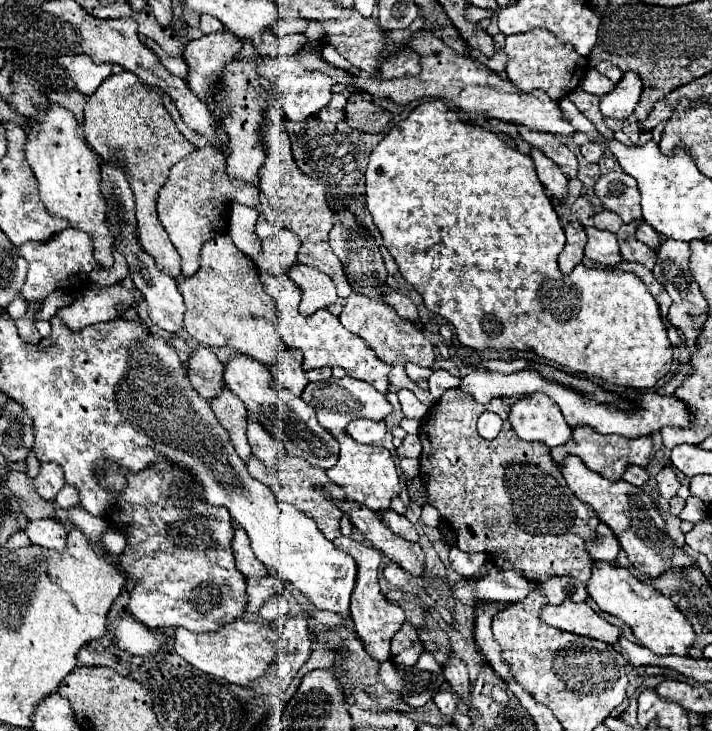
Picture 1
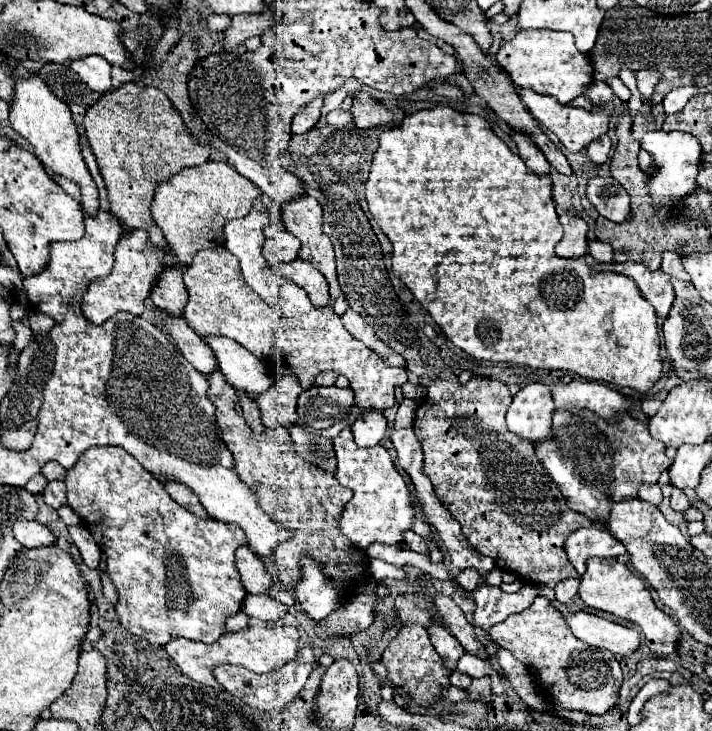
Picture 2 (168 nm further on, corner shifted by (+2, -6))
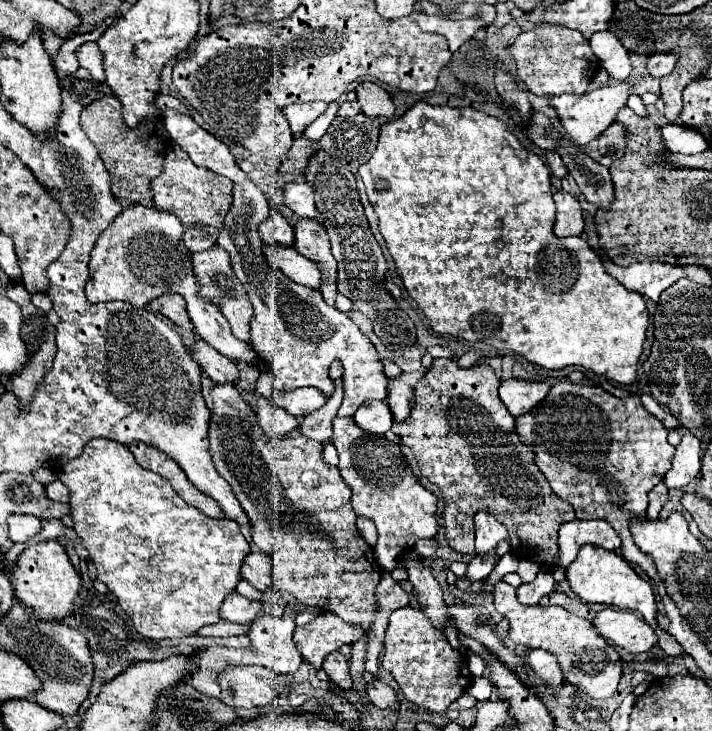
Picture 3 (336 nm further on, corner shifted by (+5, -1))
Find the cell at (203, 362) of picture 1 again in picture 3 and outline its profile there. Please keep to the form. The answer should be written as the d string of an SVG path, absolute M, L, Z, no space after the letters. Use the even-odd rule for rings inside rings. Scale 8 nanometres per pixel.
M217 383L211 387L211 397L213 397L213 413L211 413L211 425L209 425L209 441L211 441L211 451L213 451L213 463L217 467L217 471L221 473L223 479L227 479L241 503L241 507L245 509L245 513L249 515L249 521L251 521L251 531L253 531L253 543L265 551L272 559L272 587L275 590L285 591L289 595L293 595L299 603L303 605L313 605L313 607L321 607L321 609L327 609L327 611L333 611L337 613L343 621L347 623L359 623L363 629L369 629L371 621L373 621L373 611L377 609L377 599L375 599L375 587L381 579L381 567L377 565L377 559L375 559L375 553L373 553L373 547L369 547L365 543L365 539L359 535L359 529L355 525L355 513L351 509L351 489L349 485L345 485L345 481L341 481L339 477L339 469L333 467L333 465L327 465L323 461L323 443L319 441L311 441L309 437L305 437L301 433L299 427L293 429L293 433L289 433L289 437L283 437L281 441L275 441L271 437L265 437L265 433L259 429L255 417L253 417L253 409L243 401L243 397L239 395L239 391L235 389L233 383Z

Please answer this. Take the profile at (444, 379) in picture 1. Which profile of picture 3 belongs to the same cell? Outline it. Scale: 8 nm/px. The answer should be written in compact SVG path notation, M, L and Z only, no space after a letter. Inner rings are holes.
M469 351L466 352L465 354L463 354L458 360L457 360L457 364L461 367L461 368L469 368L473 365L476 364L476 362L482 358L485 357L486 354L485 353L478 353L478 352L474 352L474 351Z

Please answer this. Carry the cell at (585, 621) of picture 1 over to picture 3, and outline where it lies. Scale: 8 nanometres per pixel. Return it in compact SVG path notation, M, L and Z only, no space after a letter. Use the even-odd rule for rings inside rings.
M603 609L593 617L591 625L605 641L613 641L615 647L633 655L649 651L657 643L657 635L649 623L631 611Z

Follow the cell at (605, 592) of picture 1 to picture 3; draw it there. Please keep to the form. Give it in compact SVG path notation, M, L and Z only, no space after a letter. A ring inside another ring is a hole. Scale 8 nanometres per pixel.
M583 545L577 559L567 567L567 581L573 589L573 593L577 593L585 603L605 603L605 605L613 605L617 609L637 611L639 615L645 617L645 621L649 621L649 625L653 625L653 629L659 637L659 647L667 655L681 655L683 653L683 649L675 641L675 637L671 637L669 633L659 629L657 603L655 603L655 595L653 595L651 585L645 579L641 579L633 571L633 567L615 551L607 551L607 549L593 547L593 545Z

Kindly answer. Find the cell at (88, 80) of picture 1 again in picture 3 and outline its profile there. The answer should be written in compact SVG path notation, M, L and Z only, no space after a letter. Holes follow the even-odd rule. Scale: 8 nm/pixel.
M83 43L77 49L77 61L83 69L91 73L95 81L105 81L105 69L103 69L103 53L95 43Z

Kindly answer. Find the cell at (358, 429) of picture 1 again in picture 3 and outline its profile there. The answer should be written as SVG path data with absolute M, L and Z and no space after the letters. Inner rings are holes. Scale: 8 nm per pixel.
M365 401L353 415L355 423L373 435L383 435L391 429L393 417L387 401Z

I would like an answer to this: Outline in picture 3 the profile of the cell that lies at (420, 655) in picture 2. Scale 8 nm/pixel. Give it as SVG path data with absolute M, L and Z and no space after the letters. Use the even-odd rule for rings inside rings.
M401 607L391 613L381 667L393 675L407 701L431 713L445 713L445 709L471 685L473 677L467 667L467 657L453 651L447 639L431 625L425 613L411 607Z

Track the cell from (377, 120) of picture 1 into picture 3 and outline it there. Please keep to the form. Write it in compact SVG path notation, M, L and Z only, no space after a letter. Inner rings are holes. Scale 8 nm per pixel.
M361 83L355 87L357 101L361 105L361 113L367 117L391 117L395 105L391 95L375 83Z

